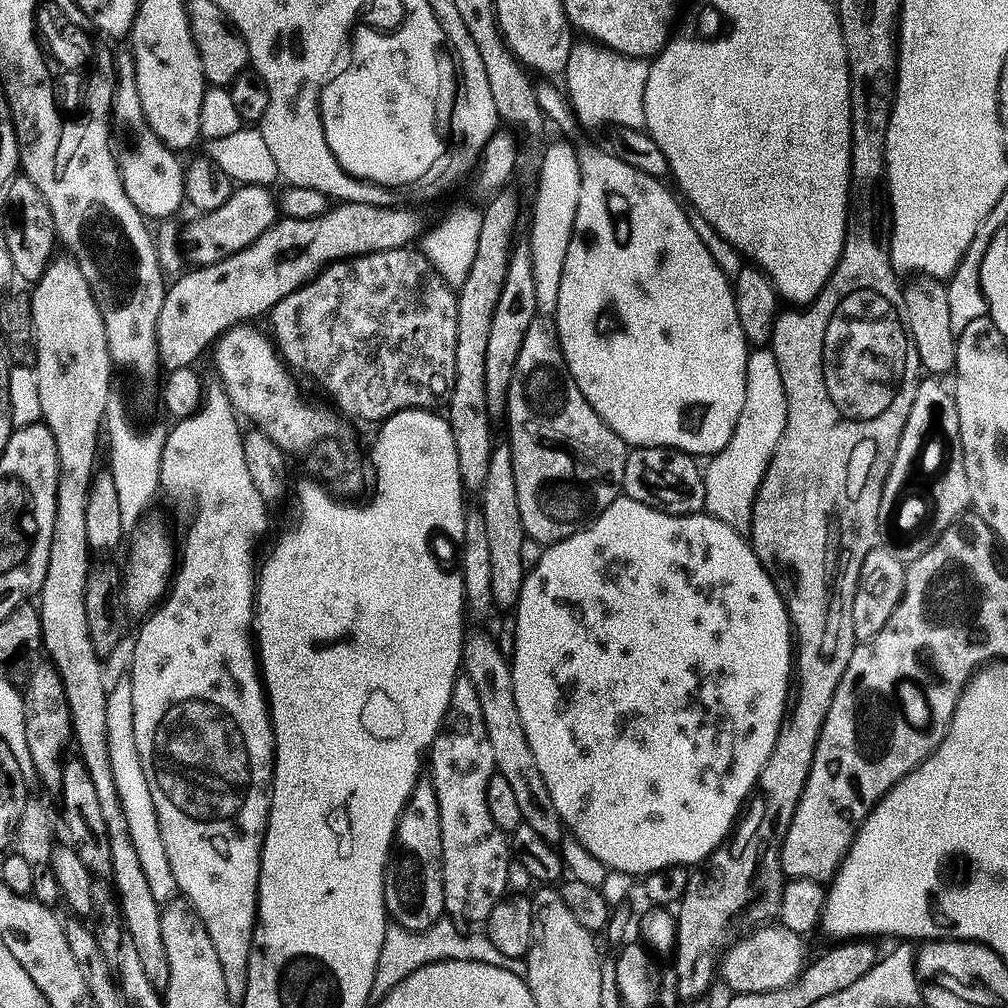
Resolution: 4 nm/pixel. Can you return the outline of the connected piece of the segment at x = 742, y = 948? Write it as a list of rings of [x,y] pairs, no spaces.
[[[783,926],[757,927],[756,933],[745,935],[737,940],[722,957],[718,976],[724,979],[736,994],[758,994],[759,992],[777,992],[790,987],[804,973],[805,937],[786,930]]]

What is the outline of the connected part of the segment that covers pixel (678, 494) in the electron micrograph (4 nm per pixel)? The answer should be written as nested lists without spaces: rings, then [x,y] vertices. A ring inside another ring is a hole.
[[[632,448],[626,462],[623,495],[671,516],[699,516],[706,509],[704,468],[697,457],[673,448]]]

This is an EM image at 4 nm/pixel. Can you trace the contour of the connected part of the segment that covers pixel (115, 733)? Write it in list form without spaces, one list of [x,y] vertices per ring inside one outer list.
[[[124,678],[117,688],[113,687],[109,691],[106,726],[110,746],[110,766],[114,770],[114,786],[118,786],[118,798],[122,798],[122,810],[126,810],[126,823],[130,826],[130,838],[134,842],[134,850],[138,852],[142,870],[146,872],[146,882],[150,882],[150,890],[154,890],[154,898],[162,902],[171,901],[173,899],[171,896],[175,897],[178,889],[174,874],[170,870],[170,858],[166,858],[166,842],[162,842],[162,830],[154,806],[154,794],[150,794],[150,782],[146,782],[146,770],[142,770],[142,758],[138,758],[138,742],[134,742],[134,698],[131,679]]]

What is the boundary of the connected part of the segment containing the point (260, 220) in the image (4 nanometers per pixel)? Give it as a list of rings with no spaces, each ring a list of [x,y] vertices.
[[[249,184],[235,189],[230,198],[219,210],[205,212],[184,232],[182,236],[182,248],[193,260],[192,264],[199,267],[214,266],[222,263],[224,259],[230,258],[247,247],[253,246],[268,230],[270,230],[282,213],[278,207],[275,195],[271,196],[267,187],[259,184]]]

